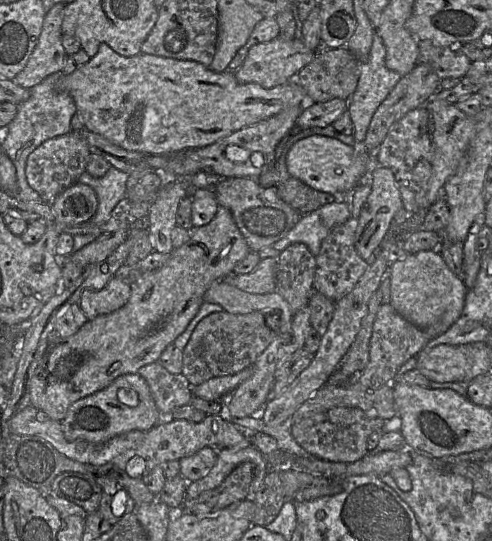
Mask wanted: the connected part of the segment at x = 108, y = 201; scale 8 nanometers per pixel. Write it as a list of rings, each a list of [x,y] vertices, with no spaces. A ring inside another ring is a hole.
[[[111,166],[107,173],[100,178],[91,176],[87,171],[82,173],[78,182],[90,186],[98,198],[98,208],[92,218],[97,225],[106,223],[116,205],[126,198],[126,183],[129,174]]]

